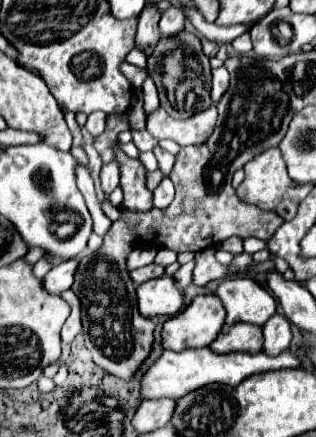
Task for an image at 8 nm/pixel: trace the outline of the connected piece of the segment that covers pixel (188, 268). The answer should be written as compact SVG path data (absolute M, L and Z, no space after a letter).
M190 261L190 263L182 265L182 267L180 267L180 271L174 275L174 279L182 285L182 289L184 289L184 287L188 287L188 285L192 283L192 269L194 269L194 265L196 265L194 261Z

